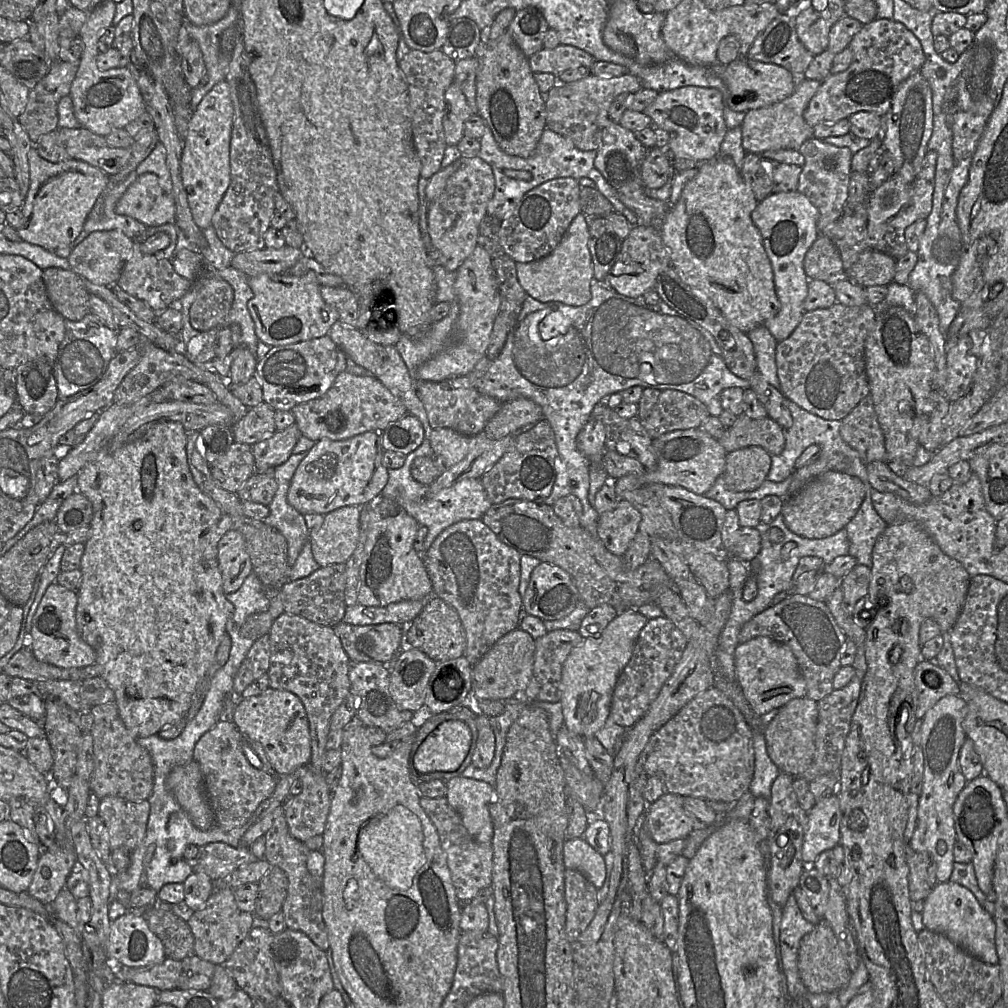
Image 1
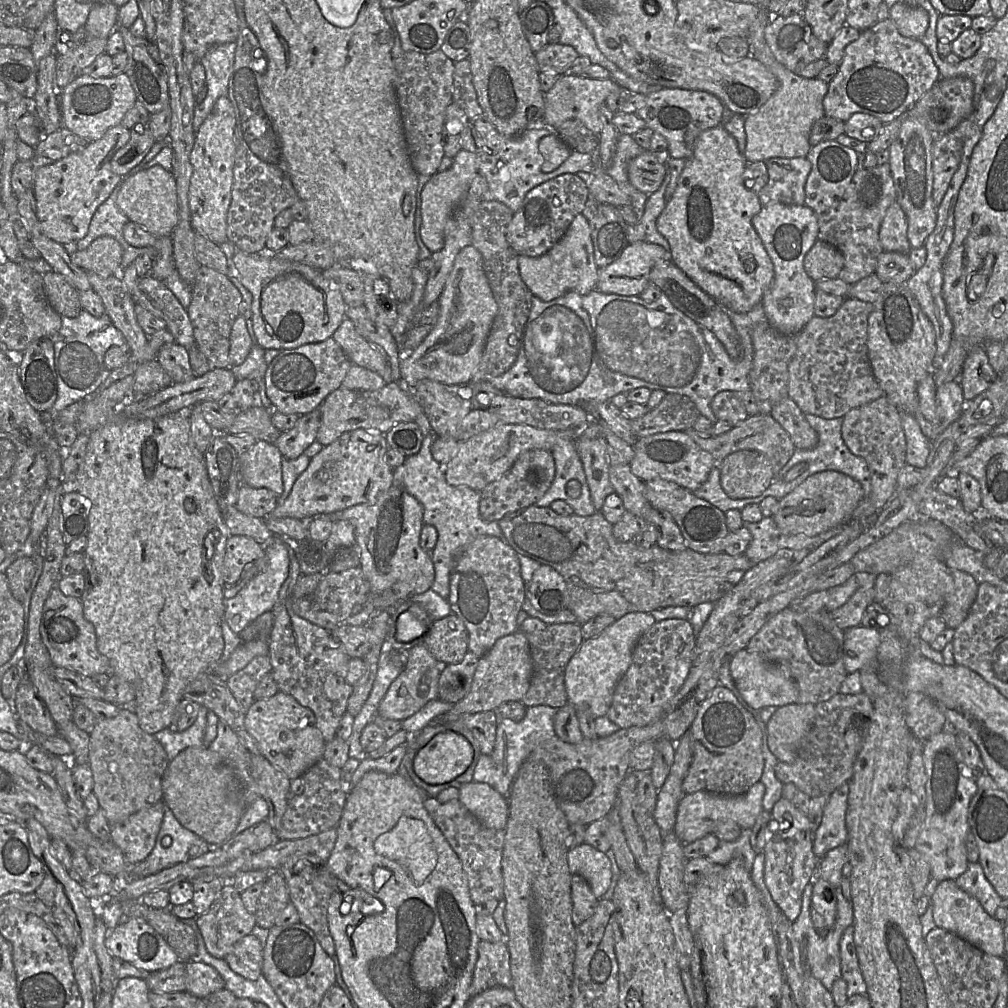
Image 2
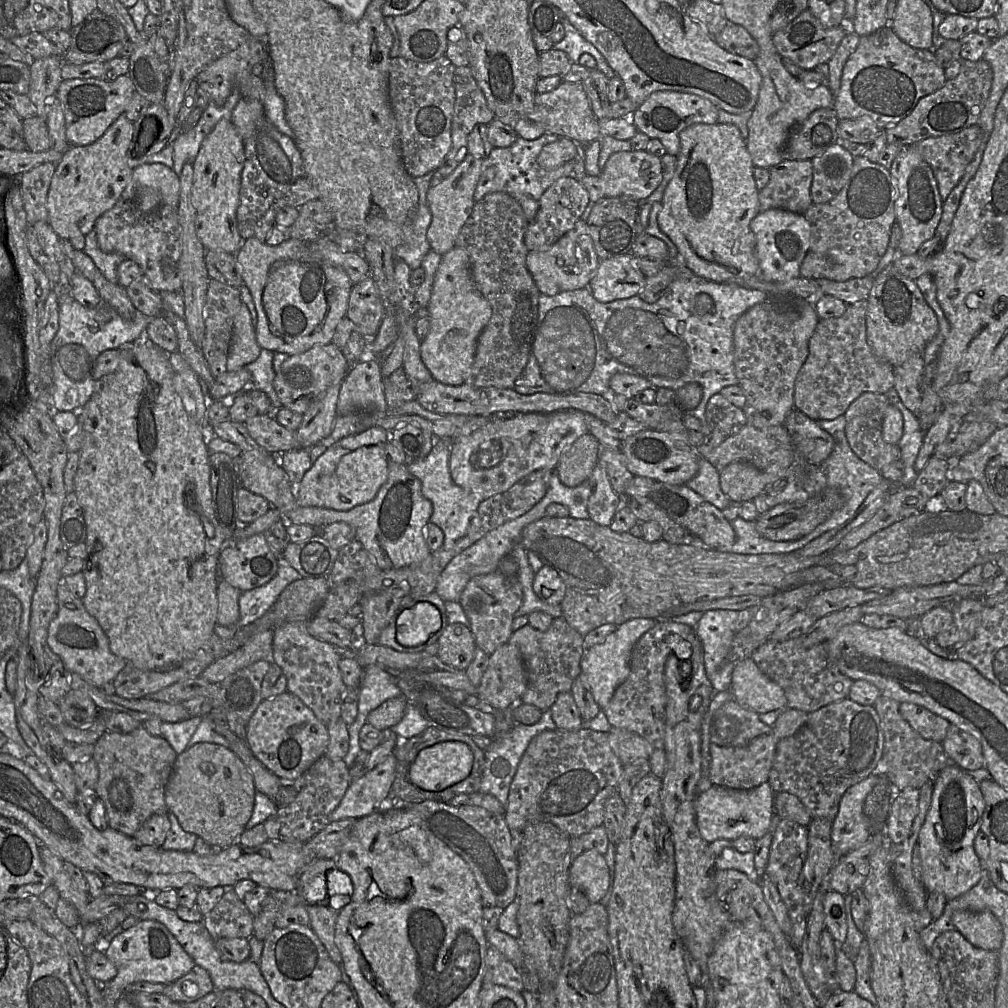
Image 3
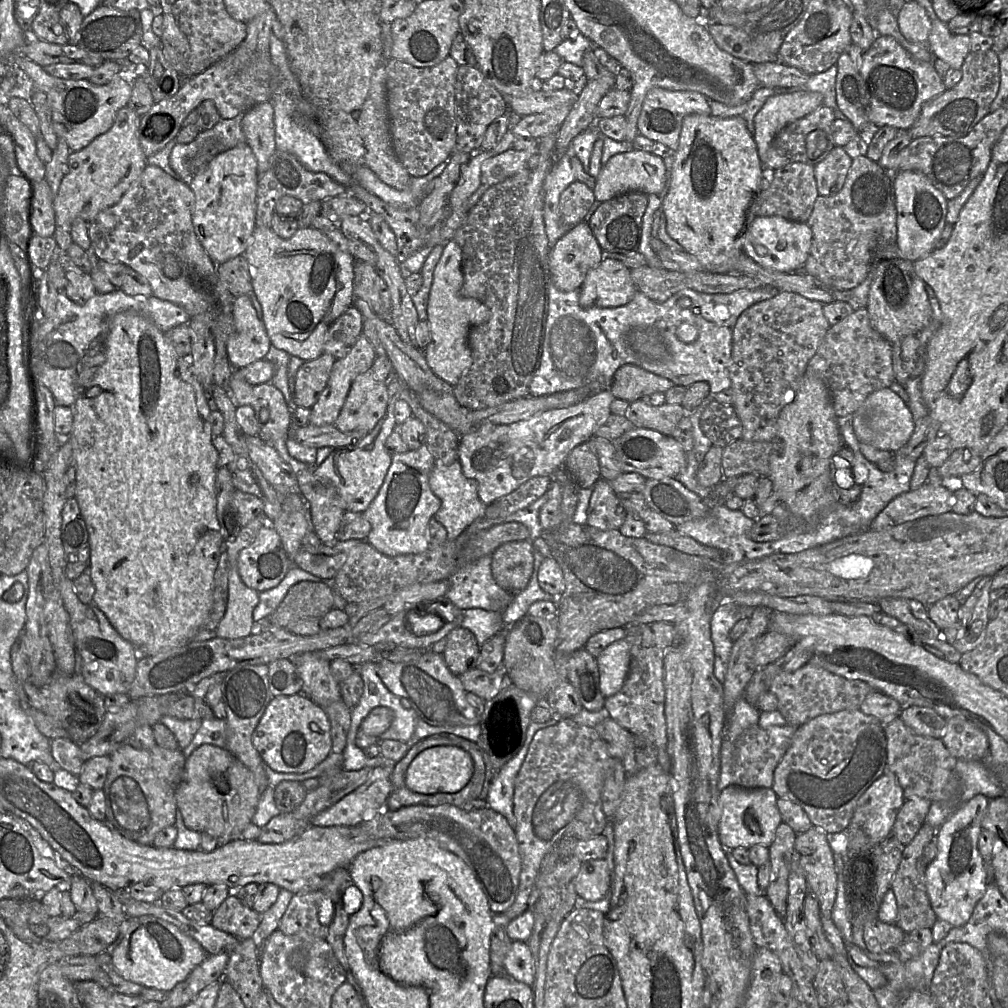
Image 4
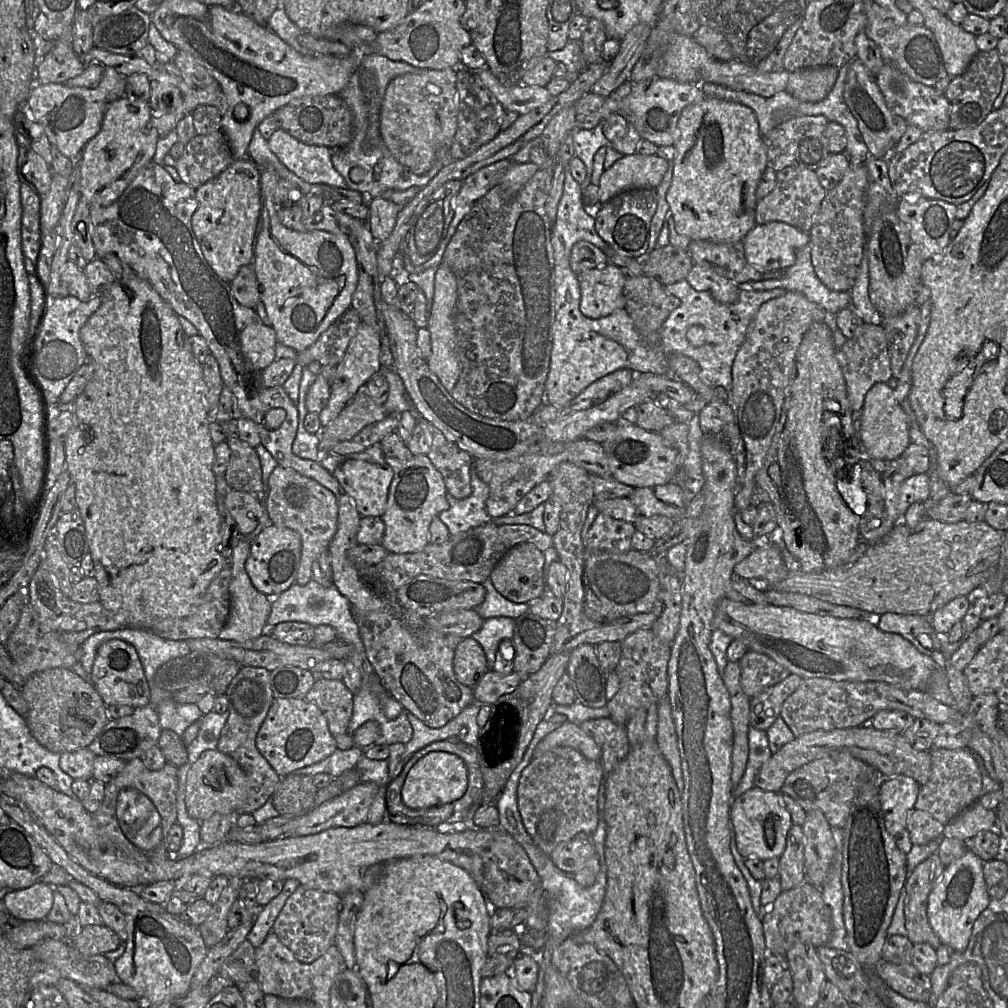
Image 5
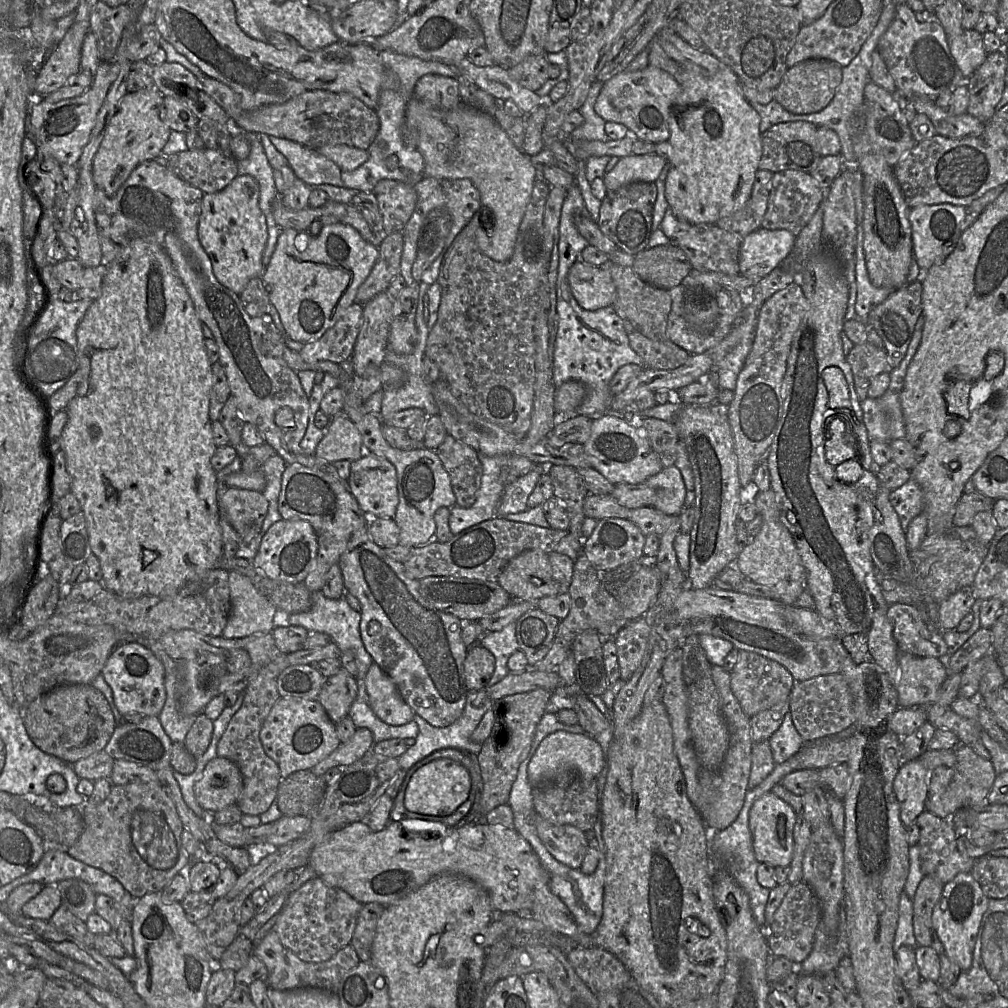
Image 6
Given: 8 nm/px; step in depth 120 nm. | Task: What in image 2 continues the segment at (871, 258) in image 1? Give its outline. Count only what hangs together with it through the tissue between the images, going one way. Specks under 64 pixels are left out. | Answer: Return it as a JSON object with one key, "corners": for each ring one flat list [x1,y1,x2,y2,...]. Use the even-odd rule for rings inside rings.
{"corners":[[883,251,874,273,883,283,906,284,916,271,908,254]]}

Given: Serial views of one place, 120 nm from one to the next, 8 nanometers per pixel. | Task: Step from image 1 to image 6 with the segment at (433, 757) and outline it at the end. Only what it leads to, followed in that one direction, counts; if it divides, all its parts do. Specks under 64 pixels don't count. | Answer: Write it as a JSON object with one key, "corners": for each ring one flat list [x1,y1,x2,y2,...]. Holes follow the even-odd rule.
{"corners":[[440,758,417,769,406,788,404,807,422,815,448,816,463,804,470,792,470,774,460,763]]}

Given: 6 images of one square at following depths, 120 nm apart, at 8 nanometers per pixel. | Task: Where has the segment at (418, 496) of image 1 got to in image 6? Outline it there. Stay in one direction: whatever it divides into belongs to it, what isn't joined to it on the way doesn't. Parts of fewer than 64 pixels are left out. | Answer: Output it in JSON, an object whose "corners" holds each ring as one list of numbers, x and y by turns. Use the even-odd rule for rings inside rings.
{"corners":[[478,455,483,470,481,486,477,493,476,501,471,507,462,508,456,504,450,508,449,527,453,535,495,517,505,483,514,481,518,477,527,474,535,465,528,458,518,455,499,455,494,457]]}

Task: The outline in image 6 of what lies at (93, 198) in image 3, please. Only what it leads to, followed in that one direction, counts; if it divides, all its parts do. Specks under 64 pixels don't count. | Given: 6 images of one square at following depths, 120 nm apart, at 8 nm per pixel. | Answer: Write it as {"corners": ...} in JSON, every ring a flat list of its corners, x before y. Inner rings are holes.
{"corners":[[156,87,127,93,118,103,104,138,92,162,96,189,113,196,140,163,157,158,168,141,171,129,160,117,164,95]]}

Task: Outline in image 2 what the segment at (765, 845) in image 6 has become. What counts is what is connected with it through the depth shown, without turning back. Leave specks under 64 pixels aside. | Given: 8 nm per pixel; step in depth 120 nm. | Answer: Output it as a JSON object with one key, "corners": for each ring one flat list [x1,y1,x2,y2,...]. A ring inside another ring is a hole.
{"corners":[[758,781,743,794,728,795,709,791,684,794,678,804,673,832,683,843,691,843,714,832,721,820,733,820,742,829,753,828,757,817,764,810,763,797,766,787]]}

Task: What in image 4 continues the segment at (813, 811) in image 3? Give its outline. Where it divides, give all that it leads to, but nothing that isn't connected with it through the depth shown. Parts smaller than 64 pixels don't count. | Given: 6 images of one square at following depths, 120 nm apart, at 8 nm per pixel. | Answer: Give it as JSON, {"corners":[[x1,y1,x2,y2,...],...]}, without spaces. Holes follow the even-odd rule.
{"corners":[[858,709,842,710,832,714,820,715,796,729,785,755,775,769,772,789,779,798,789,799,803,808,804,811,809,815,813,826,823,830,826,833,839,833,844,832,849,827,860,797,886,771,888,770,886,764,886,737,884,733,884,723,873,716,867,716]]}

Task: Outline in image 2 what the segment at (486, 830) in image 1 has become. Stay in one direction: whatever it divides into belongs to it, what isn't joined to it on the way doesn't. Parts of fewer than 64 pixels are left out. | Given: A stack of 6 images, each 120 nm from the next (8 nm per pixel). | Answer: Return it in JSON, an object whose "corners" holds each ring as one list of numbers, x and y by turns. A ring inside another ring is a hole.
{"corners":[[470,782,459,788,460,801,484,826,504,830,507,823,507,797,487,783]]}

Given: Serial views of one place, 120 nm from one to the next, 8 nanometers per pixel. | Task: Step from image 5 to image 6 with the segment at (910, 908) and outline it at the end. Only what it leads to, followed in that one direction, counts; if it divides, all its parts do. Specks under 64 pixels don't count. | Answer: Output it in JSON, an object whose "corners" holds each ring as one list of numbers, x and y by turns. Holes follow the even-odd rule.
{"corners":[[924,876,912,899,913,933,917,946,930,947,938,955,944,953,944,947,933,927,932,914,938,903,943,885,934,876]]}

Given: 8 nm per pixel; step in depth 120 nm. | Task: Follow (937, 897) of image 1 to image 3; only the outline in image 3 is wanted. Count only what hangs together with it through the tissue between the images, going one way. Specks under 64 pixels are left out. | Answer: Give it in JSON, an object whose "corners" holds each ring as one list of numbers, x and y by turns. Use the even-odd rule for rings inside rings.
{"corners":[[954,911,951,921,955,930,974,947,999,951,1003,933,1000,923,990,911]]}

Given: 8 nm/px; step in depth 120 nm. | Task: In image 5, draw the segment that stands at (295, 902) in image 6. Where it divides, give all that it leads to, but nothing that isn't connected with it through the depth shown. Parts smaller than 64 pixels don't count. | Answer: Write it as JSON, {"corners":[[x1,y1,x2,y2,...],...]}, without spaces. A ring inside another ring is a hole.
{"corners":[[300,885,286,901,274,923,273,931,301,962,312,963,334,945,341,900,341,896,336,893]]}

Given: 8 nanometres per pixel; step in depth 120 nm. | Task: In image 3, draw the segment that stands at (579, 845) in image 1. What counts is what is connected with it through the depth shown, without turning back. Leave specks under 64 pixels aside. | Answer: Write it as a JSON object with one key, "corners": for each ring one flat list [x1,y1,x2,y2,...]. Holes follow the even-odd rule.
{"corners":[[584,850,571,862,569,883,572,888,583,892,591,904,600,902,610,883,604,855,595,850]]}

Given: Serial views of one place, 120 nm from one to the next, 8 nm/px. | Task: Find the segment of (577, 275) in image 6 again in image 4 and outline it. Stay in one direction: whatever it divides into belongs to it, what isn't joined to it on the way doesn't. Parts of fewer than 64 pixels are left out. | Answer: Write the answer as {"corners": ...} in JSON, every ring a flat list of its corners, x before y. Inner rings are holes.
{"corners":[[604,257,587,273,580,287,580,306,614,308,629,303,638,291,630,271,621,261]]}

